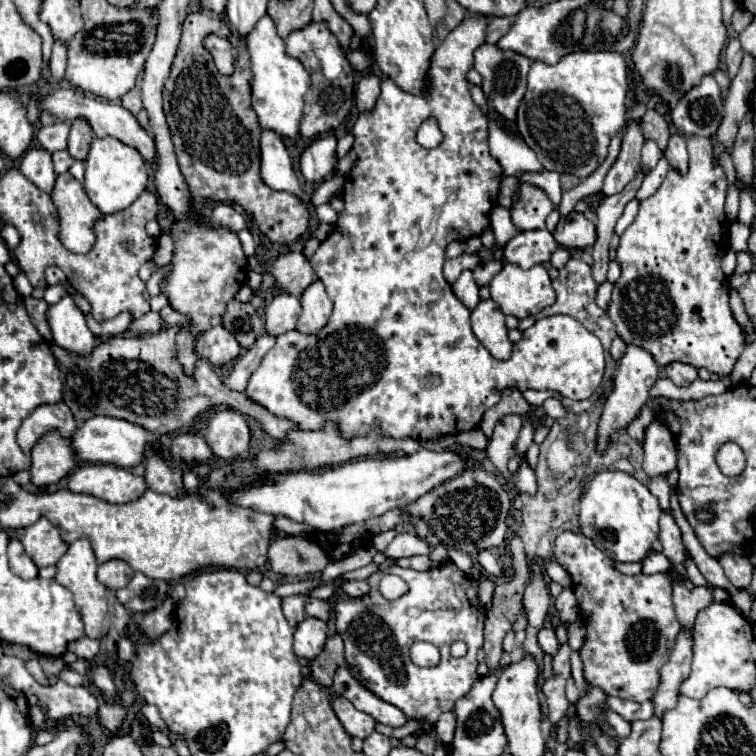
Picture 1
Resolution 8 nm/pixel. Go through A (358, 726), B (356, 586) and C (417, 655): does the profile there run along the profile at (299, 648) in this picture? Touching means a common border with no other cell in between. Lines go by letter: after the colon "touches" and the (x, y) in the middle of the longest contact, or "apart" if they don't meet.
A: apart
B: apart
C: apart

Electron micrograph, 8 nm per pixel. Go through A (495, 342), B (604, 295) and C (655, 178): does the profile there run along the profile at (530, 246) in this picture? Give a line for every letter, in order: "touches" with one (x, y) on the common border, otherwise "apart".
A: apart
B: apart
C: apart

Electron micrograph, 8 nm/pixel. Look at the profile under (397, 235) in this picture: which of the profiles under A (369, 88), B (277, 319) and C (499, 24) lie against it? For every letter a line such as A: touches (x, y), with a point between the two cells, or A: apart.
A: touches (376, 98)
B: touches (286, 332)
C: touches (485, 30)

